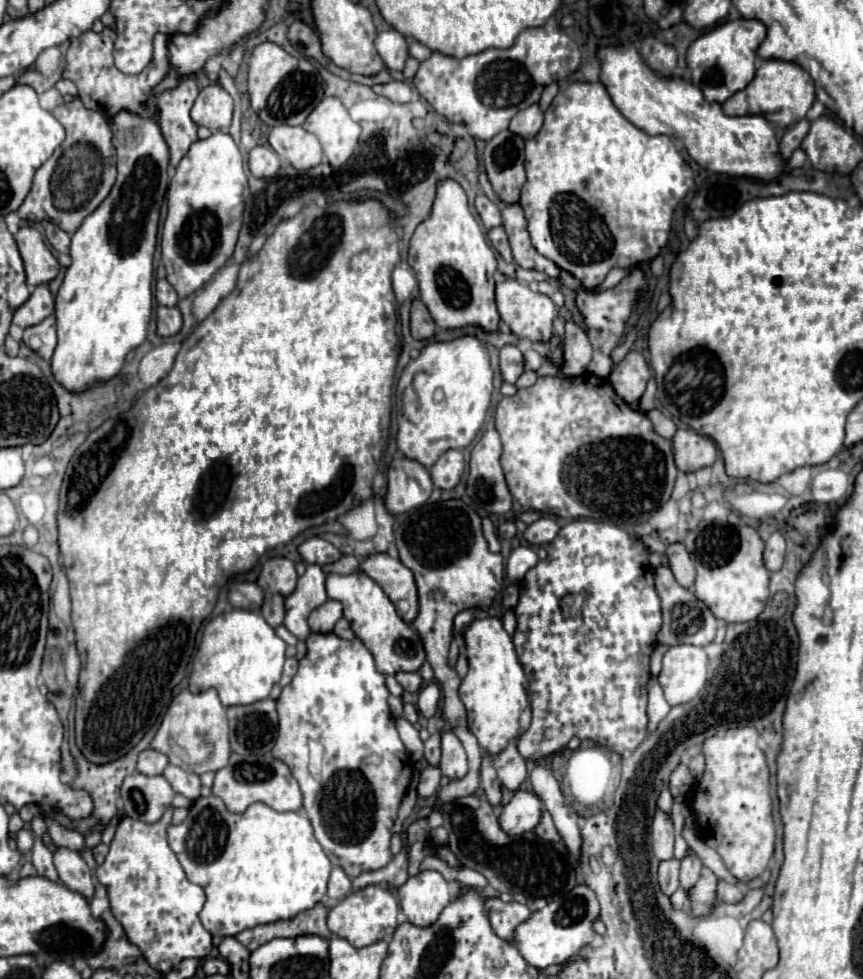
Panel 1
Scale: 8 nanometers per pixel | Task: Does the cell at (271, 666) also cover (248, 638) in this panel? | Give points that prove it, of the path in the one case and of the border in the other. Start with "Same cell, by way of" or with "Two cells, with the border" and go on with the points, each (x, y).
Same cell, by way of (270, 667)

